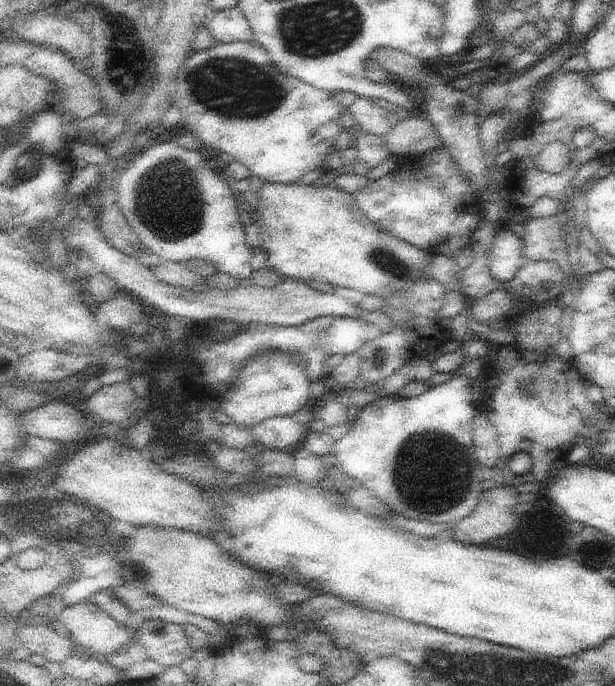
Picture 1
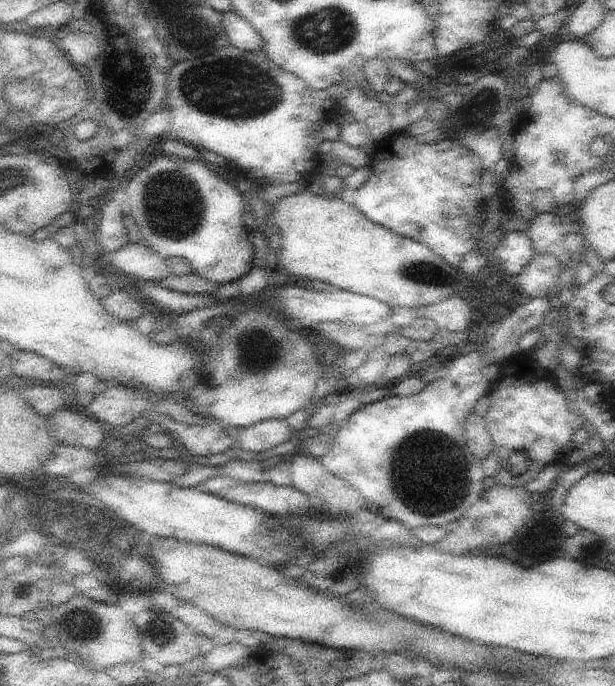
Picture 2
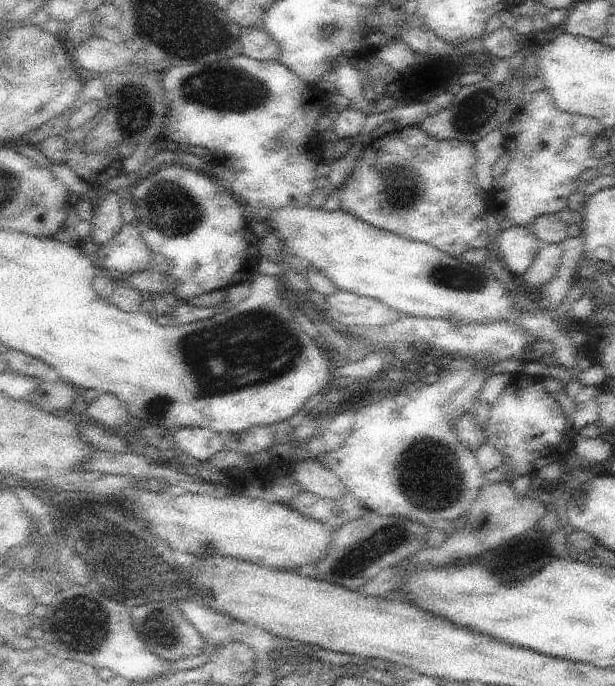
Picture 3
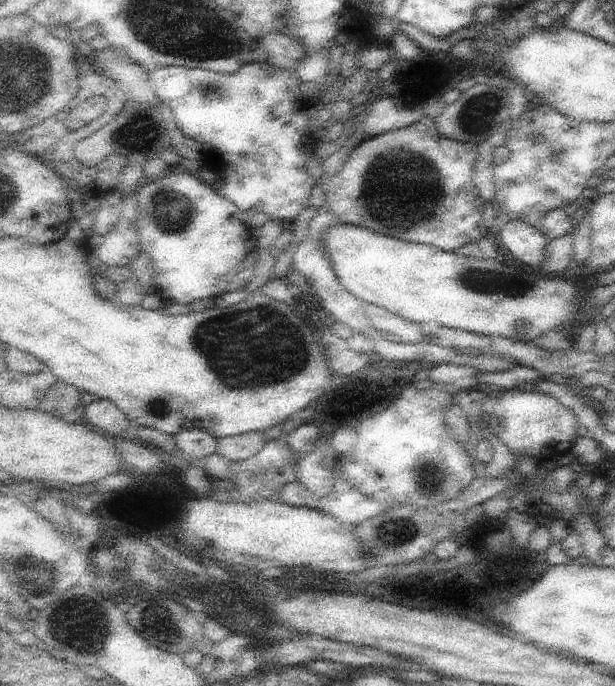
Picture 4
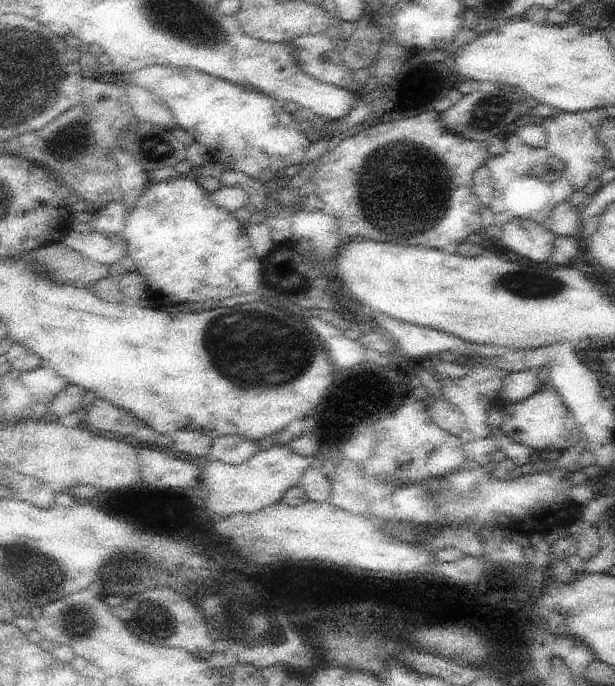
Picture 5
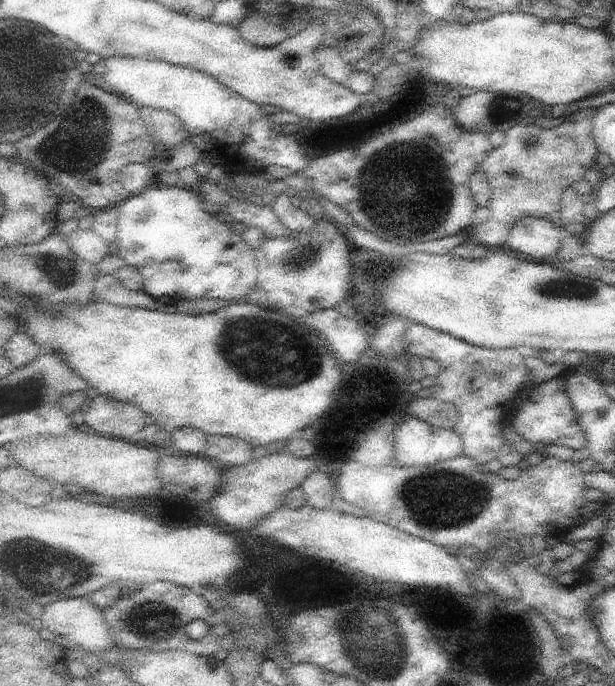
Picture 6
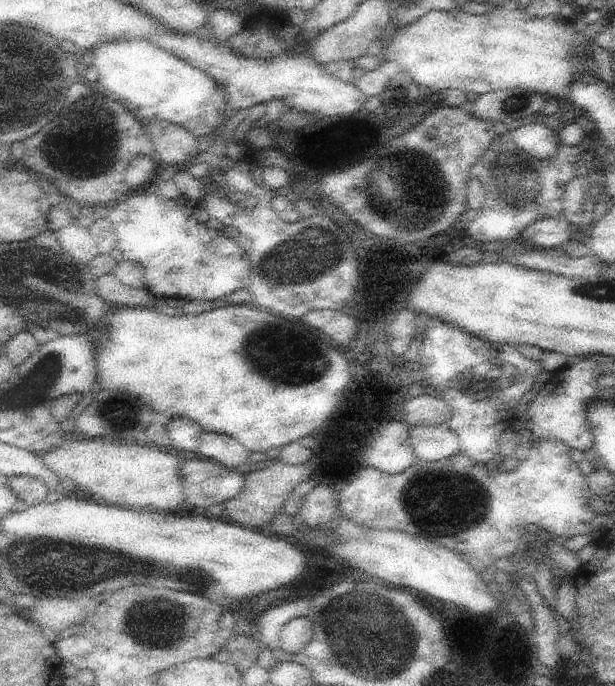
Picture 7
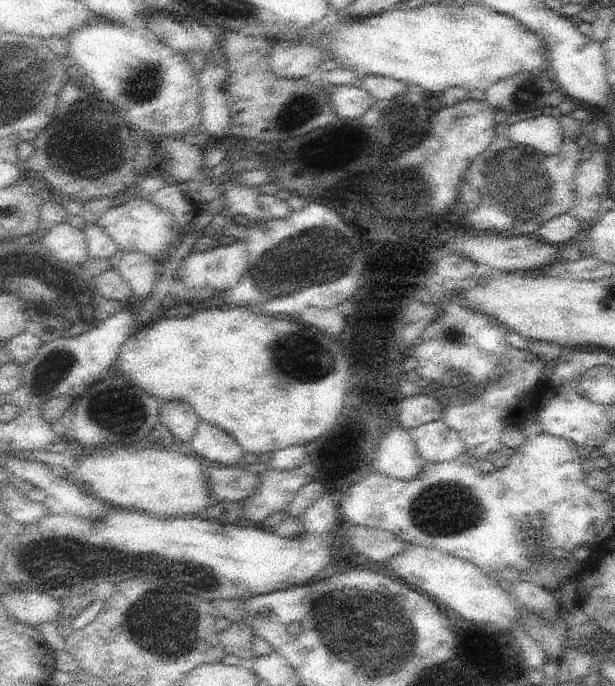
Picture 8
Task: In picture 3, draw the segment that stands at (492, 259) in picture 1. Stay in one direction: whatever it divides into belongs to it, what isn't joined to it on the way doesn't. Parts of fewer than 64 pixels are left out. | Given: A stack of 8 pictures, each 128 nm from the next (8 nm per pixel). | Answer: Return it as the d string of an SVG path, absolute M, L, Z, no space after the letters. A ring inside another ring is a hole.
M419 126L396 128L372 139L366 146L353 167L352 175L340 188L341 208L378 228L431 244L452 258L462 258L467 250L493 249L510 272L522 276L532 266L542 243L536 238L533 228L523 226L510 226L499 232L496 241L493 239L484 189L475 174L476 163L477 150L471 142L430 138Z

